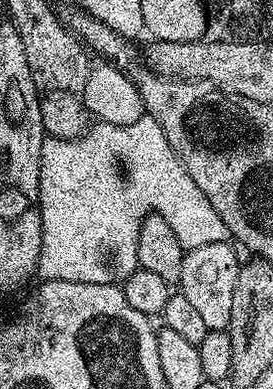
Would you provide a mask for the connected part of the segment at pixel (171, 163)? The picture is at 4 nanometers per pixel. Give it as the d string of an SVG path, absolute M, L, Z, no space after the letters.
M144 114L136 123L95 125L83 137L45 136L42 143L40 218L44 242L38 273L43 280L122 283L138 267L139 231L149 214L164 217L186 251L229 240L222 215L210 207L210 199L190 179L153 117Z

